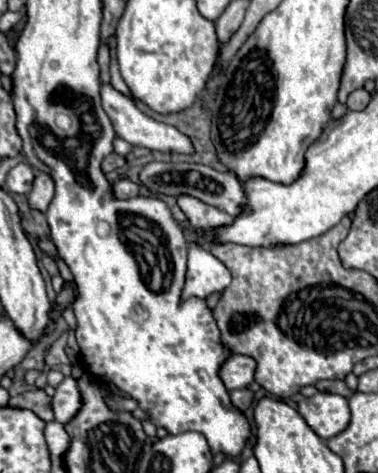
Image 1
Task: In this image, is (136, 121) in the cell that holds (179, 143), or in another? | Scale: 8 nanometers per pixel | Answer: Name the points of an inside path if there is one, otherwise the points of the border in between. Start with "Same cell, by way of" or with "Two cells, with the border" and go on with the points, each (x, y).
Same cell, by way of (177, 143)

